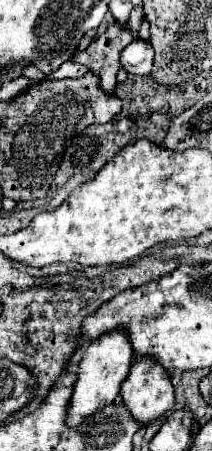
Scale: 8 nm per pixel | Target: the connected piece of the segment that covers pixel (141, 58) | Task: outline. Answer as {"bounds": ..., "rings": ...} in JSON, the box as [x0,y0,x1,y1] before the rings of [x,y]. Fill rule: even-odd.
{"bounds":[121,40,153,76],"rings":[[[133,40],[123,52],[121,52],[121,68],[125,68],[129,74],[147,76],[153,66],[153,48],[149,42]]]}

